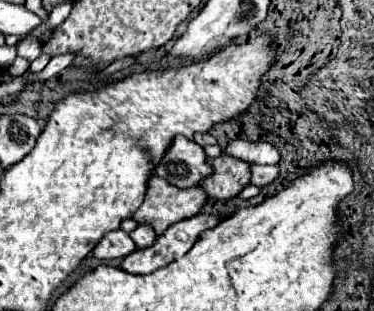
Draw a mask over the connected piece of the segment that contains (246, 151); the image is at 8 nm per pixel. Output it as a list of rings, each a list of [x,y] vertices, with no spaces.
[[[233,140],[223,150],[225,154],[233,154],[235,158],[245,158],[249,164],[279,164],[281,154],[269,142],[247,142],[247,140]]]

